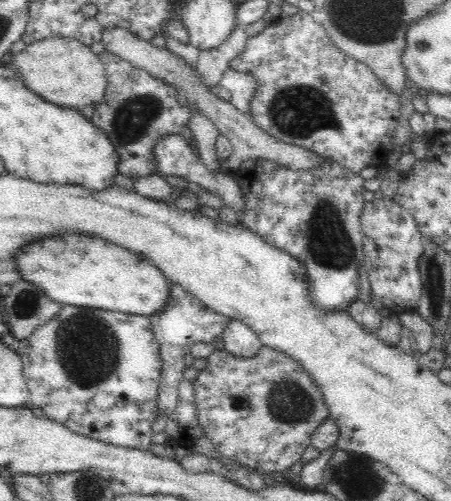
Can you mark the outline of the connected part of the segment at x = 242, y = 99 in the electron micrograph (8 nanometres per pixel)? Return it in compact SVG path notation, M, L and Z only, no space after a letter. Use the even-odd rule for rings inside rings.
M228 68L219 85L230 92L230 104L234 104L238 112L250 117L249 103L259 86L259 81L251 73Z

